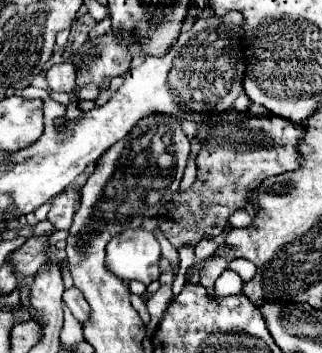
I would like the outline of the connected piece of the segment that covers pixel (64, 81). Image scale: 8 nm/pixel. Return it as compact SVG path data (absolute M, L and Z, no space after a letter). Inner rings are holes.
M71 62L53 64L45 76L53 92L73 92L75 88L75 68Z

